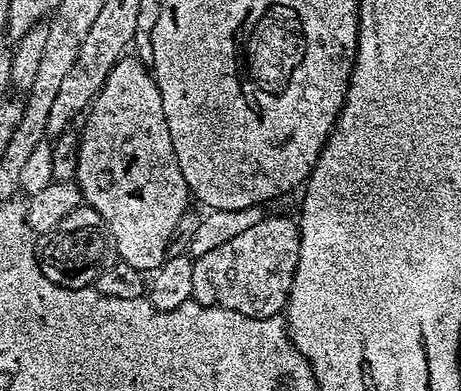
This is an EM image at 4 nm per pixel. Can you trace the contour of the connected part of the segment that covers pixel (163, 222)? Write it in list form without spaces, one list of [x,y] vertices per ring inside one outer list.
[[[136,55],[122,56],[85,118],[85,129],[79,132],[75,177],[84,203],[107,222],[119,259],[142,274],[152,273],[169,255],[171,234],[191,204],[152,71]]]

